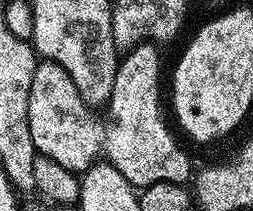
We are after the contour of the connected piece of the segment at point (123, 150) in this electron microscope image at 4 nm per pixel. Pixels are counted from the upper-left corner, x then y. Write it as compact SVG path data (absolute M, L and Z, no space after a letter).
M146 41L132 48L125 60L116 64L113 73L113 92L107 100L107 107L117 111L114 126L125 139L113 143L113 163L115 169L136 189L144 189L156 183L190 182L195 167L189 164L189 155L177 144L175 136L169 132L165 119L161 116L161 55L154 44Z

